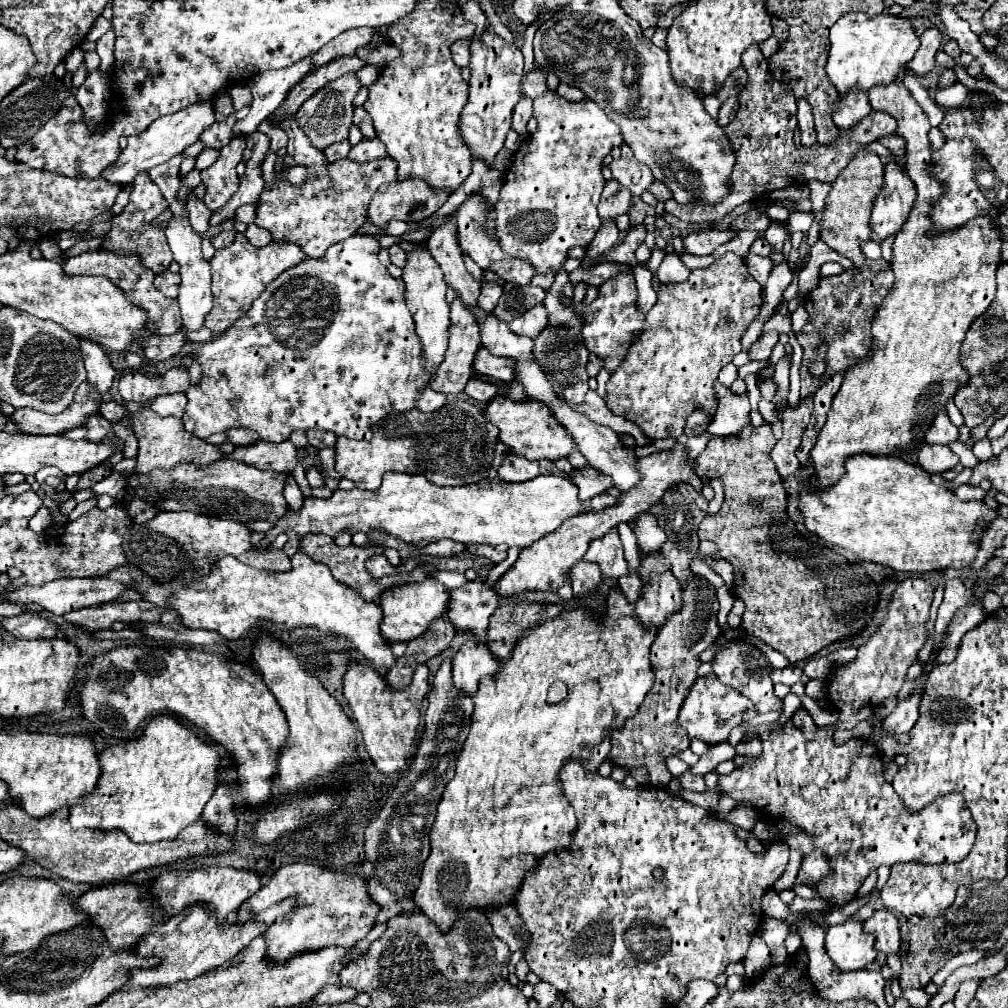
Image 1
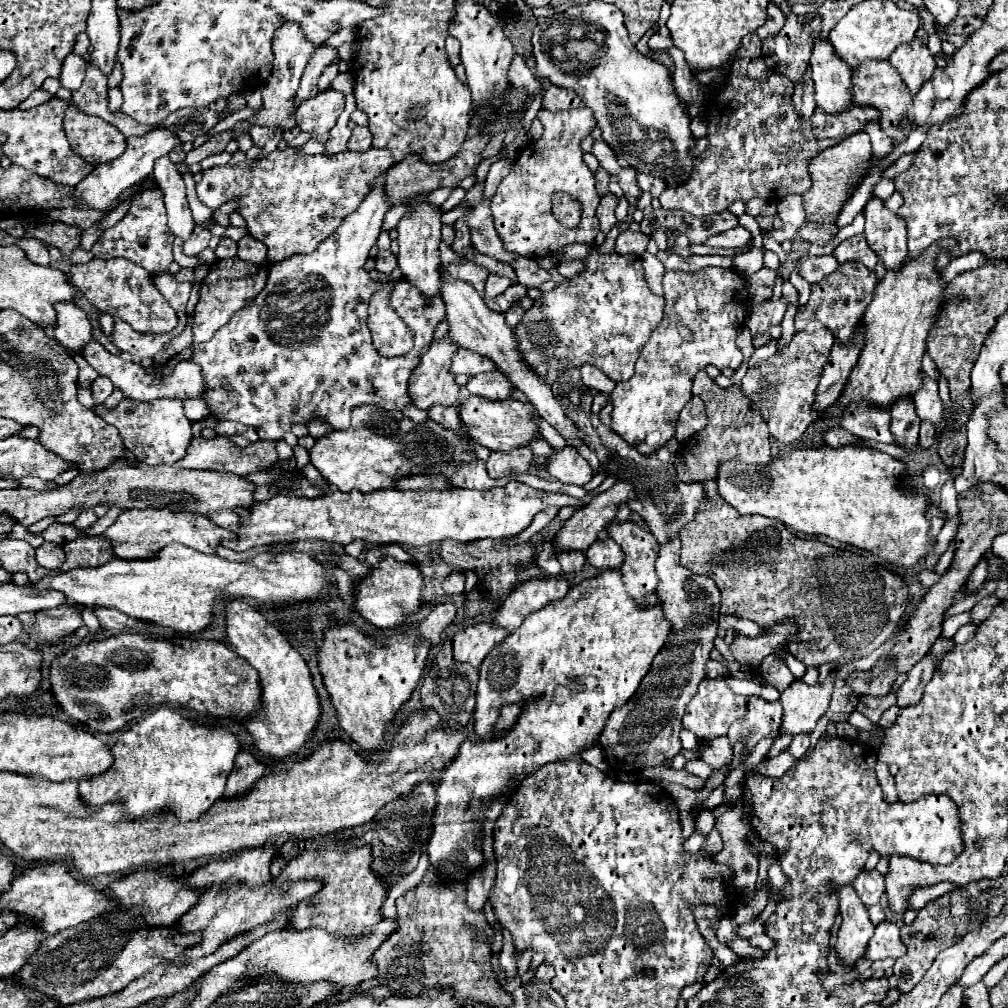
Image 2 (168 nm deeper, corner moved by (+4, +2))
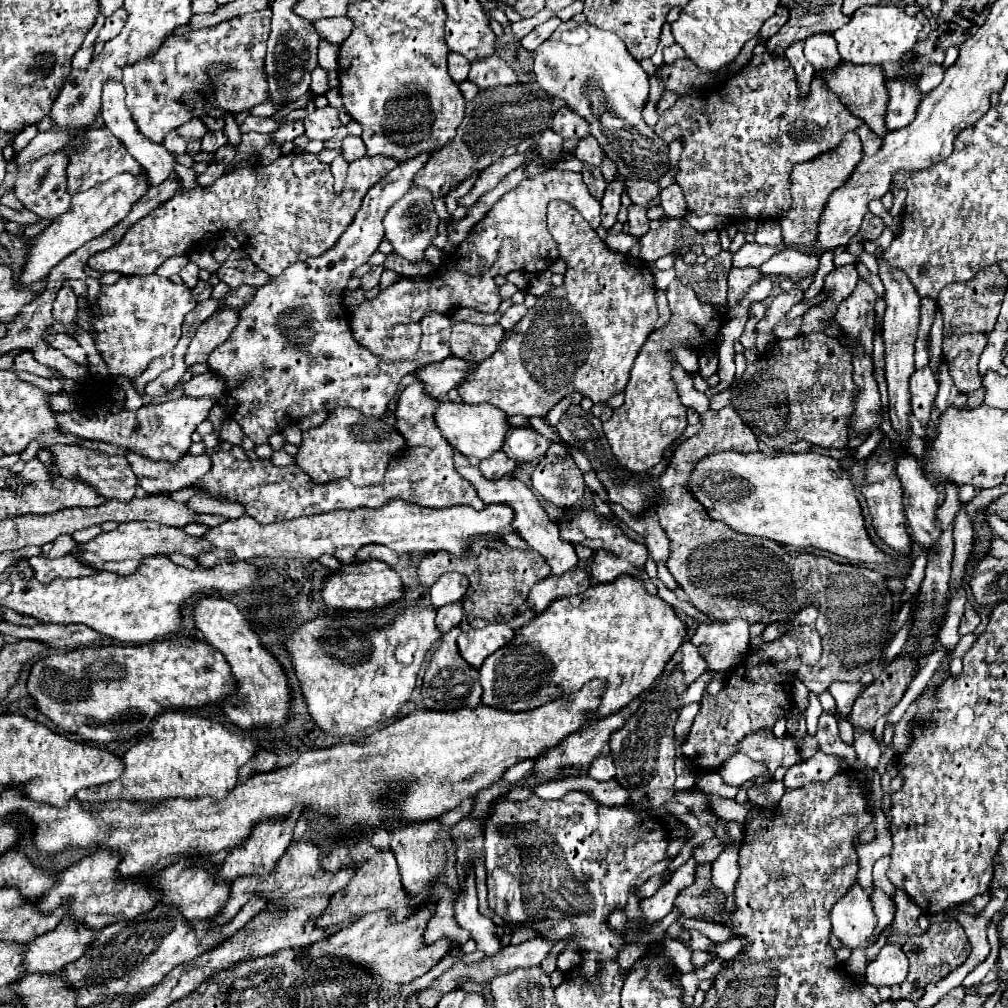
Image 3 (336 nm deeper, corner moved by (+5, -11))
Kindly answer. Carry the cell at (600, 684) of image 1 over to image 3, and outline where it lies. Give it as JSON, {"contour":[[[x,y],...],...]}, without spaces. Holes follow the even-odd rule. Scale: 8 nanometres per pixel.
{"contour":[[[619,575],[611,583],[591,585],[583,595],[573,595],[553,601],[539,617],[535,617],[531,623],[521,627],[515,633],[513,641],[509,641],[503,649],[487,657],[481,675],[481,687],[483,687],[481,703],[501,711],[527,711],[547,701],[553,701],[555,697],[573,693],[575,689],[581,689],[581,685],[593,679],[601,679],[607,683],[607,687],[601,695],[599,709],[595,709],[593,713],[595,719],[601,717],[605,719],[611,713],[629,705],[633,699],[637,699],[643,691],[647,691],[653,685],[653,681],[663,673],[671,655],[683,643],[685,635],[687,635],[687,627],[685,623],[681,623],[681,619],[677,617],[671,605],[667,605],[659,597],[651,597],[639,579],[629,575]]]}

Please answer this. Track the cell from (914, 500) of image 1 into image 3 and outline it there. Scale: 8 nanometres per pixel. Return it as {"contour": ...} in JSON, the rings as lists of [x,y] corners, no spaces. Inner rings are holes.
{"contour":[[[721,451],[707,455],[695,467],[689,487],[711,519],[723,521],[739,533],[767,537],[795,549],[817,547],[853,563],[895,563],[891,555],[877,549],[871,541],[859,499],[855,497],[851,471],[843,469],[833,457],[813,451],[779,453],[775,457]]]}

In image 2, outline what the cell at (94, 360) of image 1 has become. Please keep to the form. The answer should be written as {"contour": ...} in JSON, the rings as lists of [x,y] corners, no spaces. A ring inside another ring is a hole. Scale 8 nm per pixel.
{"contour":[[[56,304],[56,340],[62,346],[68,346],[76,352],[82,352],[82,346],[92,340],[92,326],[86,318],[86,312],[76,304]]]}

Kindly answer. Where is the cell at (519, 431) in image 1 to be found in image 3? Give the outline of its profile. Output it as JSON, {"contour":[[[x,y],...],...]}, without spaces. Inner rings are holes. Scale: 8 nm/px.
{"contour":[[[441,401],[439,411],[435,413],[435,421],[443,431],[443,437],[447,437],[449,443],[453,443],[455,449],[459,449],[465,457],[473,459],[489,459],[493,453],[497,453],[503,447],[505,435],[509,431],[507,415],[501,409],[495,409],[493,405],[481,403],[481,405],[467,405],[467,403],[451,403]]]}

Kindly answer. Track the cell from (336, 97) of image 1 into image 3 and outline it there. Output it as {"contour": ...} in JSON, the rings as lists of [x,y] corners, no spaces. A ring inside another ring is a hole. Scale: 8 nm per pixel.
{"contour":[[[333,107],[317,109],[315,113],[305,117],[305,135],[315,141],[327,141],[339,131],[339,111]]]}

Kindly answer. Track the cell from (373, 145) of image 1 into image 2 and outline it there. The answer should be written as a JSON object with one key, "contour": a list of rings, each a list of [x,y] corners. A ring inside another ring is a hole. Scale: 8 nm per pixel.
{"contour":[[[356,126],[352,130],[352,136],[348,140],[348,148],[354,152],[366,152],[368,148],[372,148],[372,134],[368,128],[364,126]]]}

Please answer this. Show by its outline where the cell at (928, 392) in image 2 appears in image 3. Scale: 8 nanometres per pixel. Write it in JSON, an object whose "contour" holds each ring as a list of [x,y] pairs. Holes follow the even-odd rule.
{"contour":[[[929,367],[915,371],[911,375],[911,407],[913,415],[921,421],[921,425],[929,425],[935,395],[937,395],[937,383],[933,371]]]}

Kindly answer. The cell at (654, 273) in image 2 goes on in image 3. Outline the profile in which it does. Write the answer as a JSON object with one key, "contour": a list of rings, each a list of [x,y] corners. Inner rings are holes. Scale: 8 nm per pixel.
{"contour":[[[657,289],[655,301],[657,301],[657,307],[659,307],[659,321],[657,321],[657,327],[663,327],[663,325],[669,321],[669,305],[667,305],[667,299],[665,299],[665,291]]]}

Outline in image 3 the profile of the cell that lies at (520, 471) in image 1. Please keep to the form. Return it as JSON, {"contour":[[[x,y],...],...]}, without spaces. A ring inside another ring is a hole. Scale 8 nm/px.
{"contour":[[[503,451],[501,453],[495,453],[491,455],[487,461],[481,461],[479,463],[479,469],[483,473],[483,477],[487,479],[501,479],[505,475],[513,475],[515,469],[517,469],[517,463],[511,461],[511,457],[507,457]]]}

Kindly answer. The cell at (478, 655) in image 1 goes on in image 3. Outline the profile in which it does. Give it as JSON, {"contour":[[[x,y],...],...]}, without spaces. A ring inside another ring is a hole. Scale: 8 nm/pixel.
{"contour":[[[487,625],[485,629],[473,629],[469,633],[461,633],[457,639],[461,657],[473,667],[479,669],[483,661],[507,645],[513,639],[515,631],[507,625]]]}

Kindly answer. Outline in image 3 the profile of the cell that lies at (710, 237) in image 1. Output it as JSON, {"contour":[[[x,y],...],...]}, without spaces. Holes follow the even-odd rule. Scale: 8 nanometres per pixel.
{"contour":[[[745,243],[739,251],[733,253],[733,267],[759,267],[763,265],[771,255],[779,253],[787,249],[785,245],[779,247],[779,249],[773,249],[773,247],[767,247],[767,245],[759,245],[759,243]]]}

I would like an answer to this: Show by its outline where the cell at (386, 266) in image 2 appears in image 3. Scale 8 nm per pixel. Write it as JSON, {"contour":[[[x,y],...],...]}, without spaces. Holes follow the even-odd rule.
{"contour":[[[373,267],[367,275],[363,275],[361,277],[361,287],[367,291],[367,289],[373,289],[373,287],[377,287],[379,285],[379,277],[381,277],[381,273],[383,273],[385,269],[383,267]]]}

